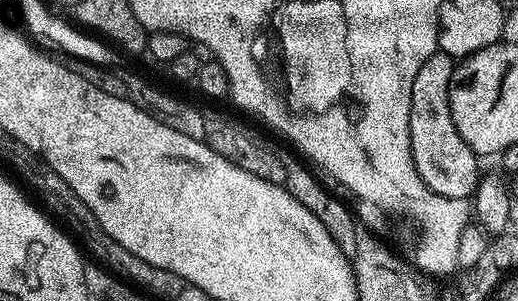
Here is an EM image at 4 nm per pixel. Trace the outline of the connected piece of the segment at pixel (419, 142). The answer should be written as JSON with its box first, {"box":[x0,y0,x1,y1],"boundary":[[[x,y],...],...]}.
{"box":[409,50,479,200],"boundary":[[[440,50],[431,54],[427,62],[423,62],[419,74],[415,74],[415,82],[411,86],[411,122],[409,123],[409,137],[411,138],[411,154],[415,162],[415,170],[419,170],[419,178],[435,194],[443,198],[459,198],[460,200],[469,200],[477,191],[477,181],[479,171],[477,172],[477,163],[479,157],[477,153],[463,142],[459,130],[455,130],[455,122],[451,118],[451,102],[449,101],[449,87],[455,67],[454,57],[448,56]]]}

